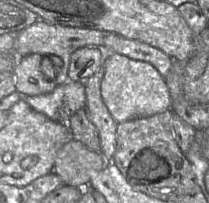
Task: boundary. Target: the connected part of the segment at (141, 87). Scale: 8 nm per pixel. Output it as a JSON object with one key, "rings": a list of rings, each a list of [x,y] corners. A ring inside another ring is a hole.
{"rings":[[[107,52],[103,68],[102,99],[117,123],[150,117],[171,109],[171,96],[166,80],[150,63]]]}

